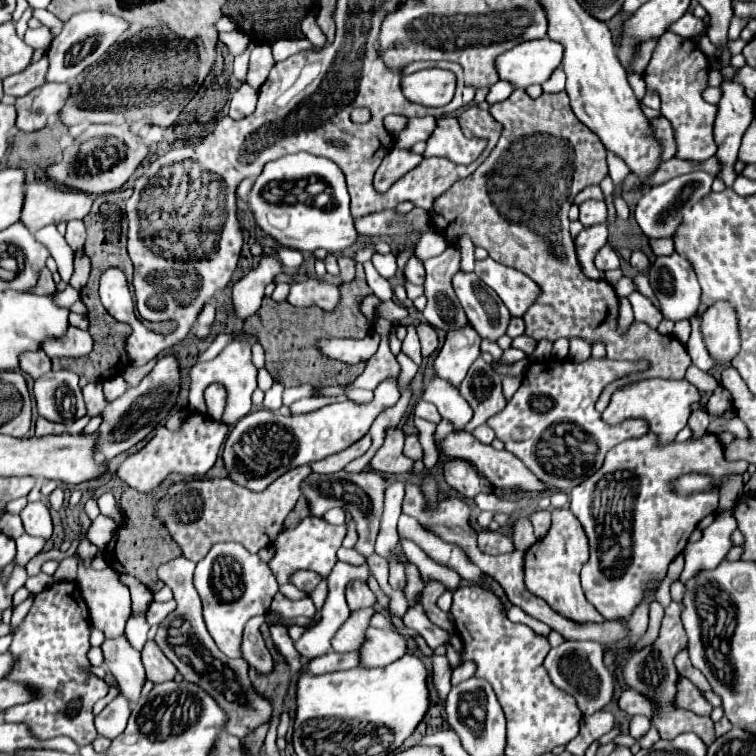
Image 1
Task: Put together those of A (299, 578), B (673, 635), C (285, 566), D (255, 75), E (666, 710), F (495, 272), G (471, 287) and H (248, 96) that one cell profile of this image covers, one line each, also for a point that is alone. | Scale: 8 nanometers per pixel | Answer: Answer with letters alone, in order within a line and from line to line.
A
B E
C
D
F
G
H

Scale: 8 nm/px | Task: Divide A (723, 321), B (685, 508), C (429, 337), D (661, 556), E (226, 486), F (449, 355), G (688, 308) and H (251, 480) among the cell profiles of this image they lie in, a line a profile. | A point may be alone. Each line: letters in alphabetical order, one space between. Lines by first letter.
A
B D
C
E
F
G
H

